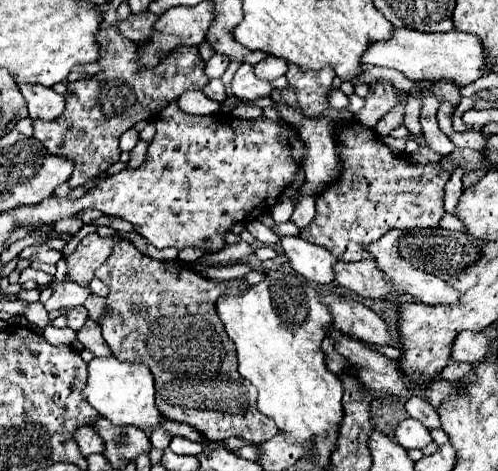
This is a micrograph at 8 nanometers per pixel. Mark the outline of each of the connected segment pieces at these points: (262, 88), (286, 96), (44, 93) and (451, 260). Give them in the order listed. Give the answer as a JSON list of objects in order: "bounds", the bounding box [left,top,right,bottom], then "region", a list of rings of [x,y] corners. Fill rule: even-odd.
[{"bounds":[232,63,272,101],"region":[[[244,63],[234,79],[232,79],[232,93],[234,97],[238,99],[248,99],[248,101],[254,101],[258,97],[268,97],[272,91],[272,85],[268,81],[262,81],[258,79],[254,73],[252,73],[252,65]]]},{"bounds":[272,65,336,117],"region":[[[290,65],[286,77],[292,89],[274,89],[272,99],[296,107],[306,117],[318,117],[329,107],[328,93],[332,89],[334,75],[336,73],[332,67],[322,67],[320,71],[304,71],[298,65]]]},{"bounds":[20,87,64,121],"region":[[[20,87],[20,93],[28,103],[32,119],[54,121],[64,111],[64,95],[58,95],[48,87]]]},{"bounds":[366,227,482,305],"region":[[[440,227],[392,229],[366,247],[366,251],[376,261],[376,267],[390,279],[392,287],[398,293],[412,295],[418,303],[424,305],[456,303],[460,297],[458,291],[448,285],[448,279],[468,267],[468,263],[474,263],[478,259],[480,249],[482,243],[474,241],[472,237],[466,237],[466,233],[448,231]]]}]

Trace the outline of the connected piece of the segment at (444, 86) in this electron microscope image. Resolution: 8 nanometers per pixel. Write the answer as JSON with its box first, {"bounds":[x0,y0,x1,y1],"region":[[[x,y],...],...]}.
{"bounds":[432,81,460,107],"region":[[[436,81],[432,93],[440,99],[440,101],[450,101],[452,107],[458,107],[460,103],[460,87],[454,85],[454,81]]]}

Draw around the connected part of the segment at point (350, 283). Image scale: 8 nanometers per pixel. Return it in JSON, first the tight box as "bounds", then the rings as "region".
{"bounds":[334,259,394,299],"region":[[[366,259],[366,261],[358,261],[358,263],[346,263],[346,261],[338,261],[334,265],[334,273],[336,273],[336,283],[356,291],[362,297],[374,297],[380,299],[388,293],[394,295],[394,289],[390,289],[390,285],[386,285],[386,281],[382,281],[382,277],[378,277],[378,269],[374,269],[374,261]]]}

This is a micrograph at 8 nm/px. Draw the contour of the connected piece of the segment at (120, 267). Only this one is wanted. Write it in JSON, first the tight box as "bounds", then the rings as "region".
{"bounds":[96,239,278,445],"region":[[[126,239],[116,241],[110,257],[102,263],[102,267],[96,269],[96,277],[110,289],[106,297],[104,319],[100,321],[102,335],[118,361],[142,363],[152,371],[156,387],[156,407],[162,413],[162,417],[192,425],[210,441],[240,437],[246,441],[246,445],[260,445],[278,433],[274,421],[270,421],[256,409],[254,385],[240,377],[240,373],[236,371],[238,363],[234,349],[230,347],[230,337],[216,313],[216,301],[222,295],[236,297],[250,289],[250,283],[240,281],[224,285],[218,281],[208,281],[202,273],[198,273],[192,267],[192,263],[184,263],[180,259],[152,259],[148,255],[142,255]]]}

